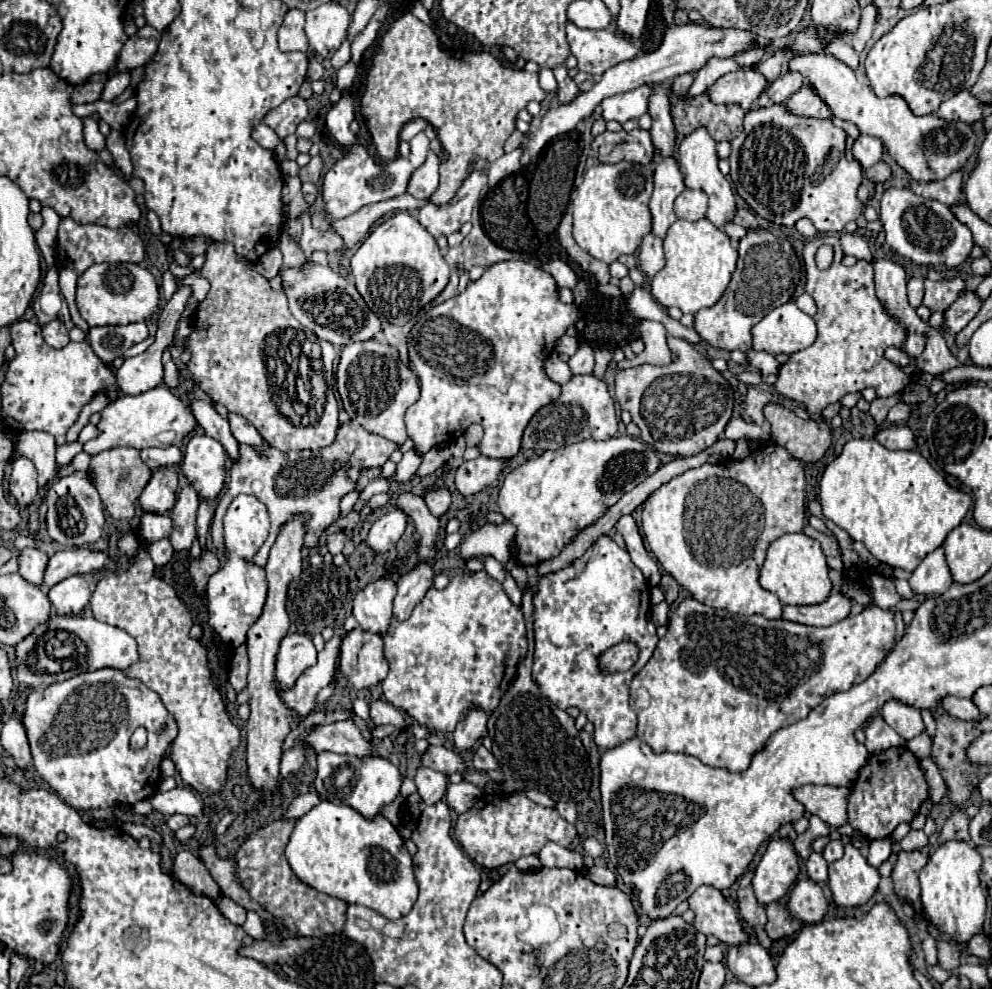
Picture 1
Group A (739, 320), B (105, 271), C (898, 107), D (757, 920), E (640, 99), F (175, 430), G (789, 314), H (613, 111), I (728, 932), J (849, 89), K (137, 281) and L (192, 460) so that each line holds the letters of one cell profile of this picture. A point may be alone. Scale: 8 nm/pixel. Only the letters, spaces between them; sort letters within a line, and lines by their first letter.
A
B K
C J
D
E H
F
G
I
L

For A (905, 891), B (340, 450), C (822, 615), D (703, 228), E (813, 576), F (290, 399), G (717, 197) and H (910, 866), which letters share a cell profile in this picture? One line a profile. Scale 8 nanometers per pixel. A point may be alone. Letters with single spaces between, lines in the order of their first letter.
A H
B
C
D
E
F
G

